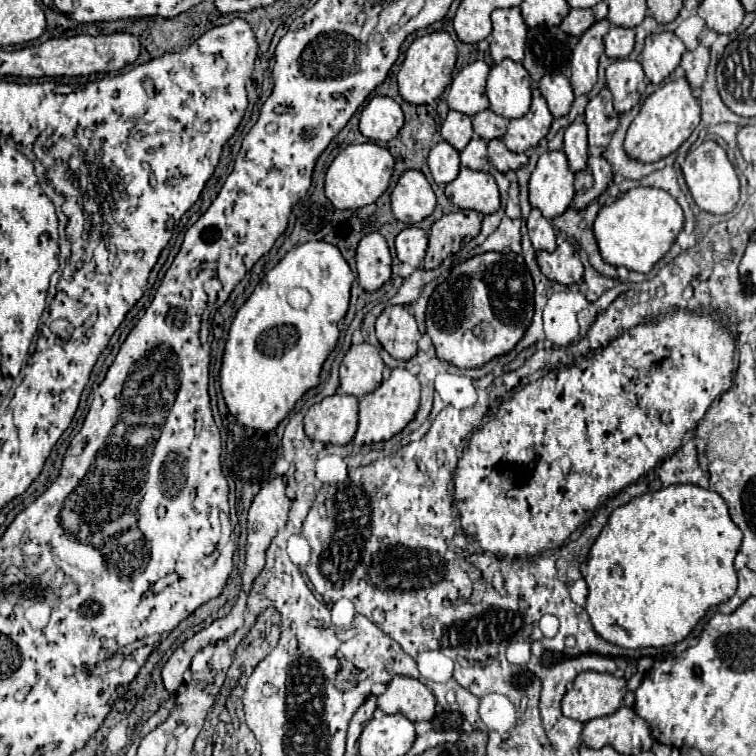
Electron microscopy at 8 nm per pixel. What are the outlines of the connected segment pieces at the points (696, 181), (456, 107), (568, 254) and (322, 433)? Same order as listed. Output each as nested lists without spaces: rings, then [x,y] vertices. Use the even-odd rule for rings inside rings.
[[[704,141],[702,145],[698,145],[696,149],[692,149],[686,155],[686,161],[682,163],[682,173],[684,179],[688,183],[688,189],[696,201],[696,205],[708,213],[730,213],[738,199],[740,199],[740,181],[738,175],[734,171],[734,165],[730,163],[726,151],[714,143],[714,141]]]
[[[472,61],[466,65],[450,83],[448,91],[448,107],[452,111],[474,117],[476,113],[488,109],[486,97],[486,77],[490,67],[484,61]]]
[[[562,241],[554,253],[540,251],[538,265],[548,279],[558,281],[562,285],[578,285],[584,275],[580,255],[568,241]]]
[[[336,393],[312,405],[304,417],[304,431],[312,441],[324,445],[346,445],[358,427],[358,399]]]

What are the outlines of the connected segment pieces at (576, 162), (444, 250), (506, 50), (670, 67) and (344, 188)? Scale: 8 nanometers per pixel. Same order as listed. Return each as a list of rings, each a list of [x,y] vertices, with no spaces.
[[[574,121],[564,133],[564,153],[568,157],[568,167],[572,173],[578,173],[586,167],[588,161],[588,141],[586,125]]]
[[[458,209],[452,215],[444,215],[442,219],[438,219],[430,229],[430,245],[424,257],[424,269],[436,269],[446,257],[460,251],[470,239],[474,239],[480,233],[480,225],[482,225],[482,215],[476,211]]]
[[[496,9],[492,13],[492,23],[494,31],[490,41],[490,55],[494,65],[498,65],[502,59],[522,61],[528,27],[520,15],[520,9]]]
[[[666,31],[648,35],[640,57],[646,79],[654,85],[660,85],[680,65],[680,57],[684,51],[684,43],[674,33]]]
[[[358,143],[348,145],[338,157],[330,163],[326,171],[326,197],[338,209],[358,209],[374,203],[390,185],[390,177],[394,171],[394,157],[388,149],[376,143]]]

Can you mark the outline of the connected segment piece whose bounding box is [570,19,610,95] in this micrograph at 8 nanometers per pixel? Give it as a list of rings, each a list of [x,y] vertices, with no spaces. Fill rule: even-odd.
[[[598,21],[594,23],[578,41],[578,45],[572,51],[572,61],[570,61],[570,83],[574,95],[586,95],[594,83],[596,83],[596,73],[598,73],[598,59],[604,53],[604,43],[602,37],[610,31],[610,23]]]

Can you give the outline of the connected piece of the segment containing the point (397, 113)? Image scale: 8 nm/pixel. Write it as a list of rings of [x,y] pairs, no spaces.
[[[374,97],[360,117],[360,133],[372,141],[390,141],[404,125],[400,105],[390,97]]]

